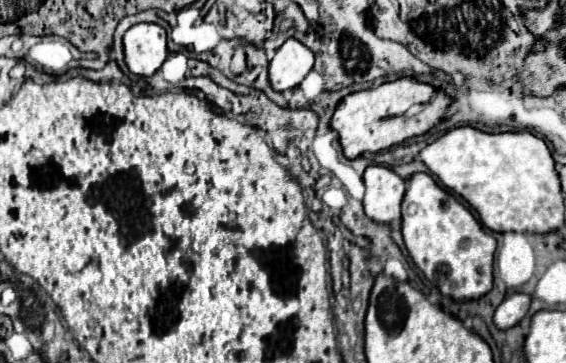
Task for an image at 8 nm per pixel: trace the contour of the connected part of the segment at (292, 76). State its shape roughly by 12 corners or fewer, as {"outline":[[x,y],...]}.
{"outline":[[287,39],[269,63],[271,87],[295,89],[313,69],[313,53]]}

